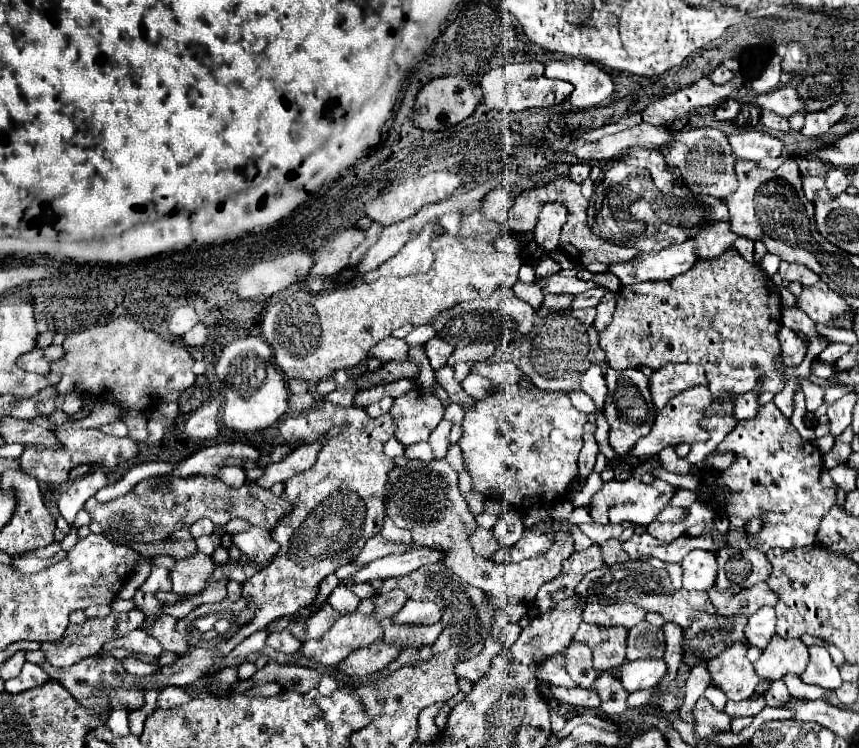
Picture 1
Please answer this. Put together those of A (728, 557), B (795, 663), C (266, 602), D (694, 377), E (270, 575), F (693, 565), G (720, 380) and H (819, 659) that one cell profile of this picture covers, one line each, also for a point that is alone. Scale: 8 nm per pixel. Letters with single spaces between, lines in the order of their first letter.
A
B
C E
D
F
G
H

